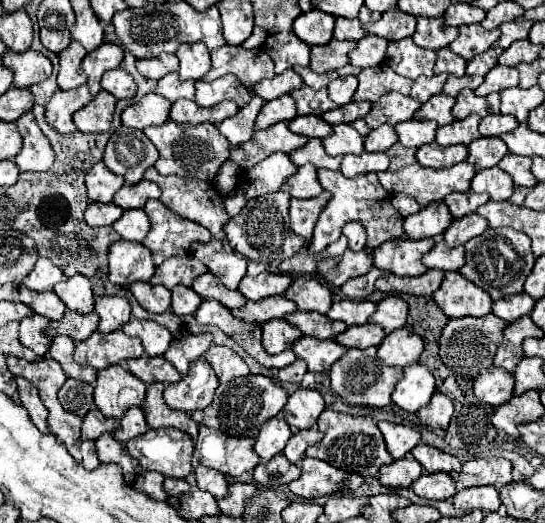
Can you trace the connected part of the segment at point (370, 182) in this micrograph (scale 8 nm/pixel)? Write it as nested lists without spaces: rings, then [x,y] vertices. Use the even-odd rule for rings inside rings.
[[[319,170],[319,182],[331,194],[331,202],[321,212],[321,216],[315,224],[315,232],[313,232],[313,238],[311,238],[309,248],[307,248],[309,256],[323,252],[331,242],[339,240],[341,230],[347,222],[363,224],[363,228],[367,230],[367,248],[371,248],[371,250],[375,250],[377,246],[381,246],[383,242],[387,242],[391,238],[403,238],[405,236],[403,216],[393,208],[391,194],[379,184],[377,174],[363,174],[357,178],[345,178],[341,172]]]

